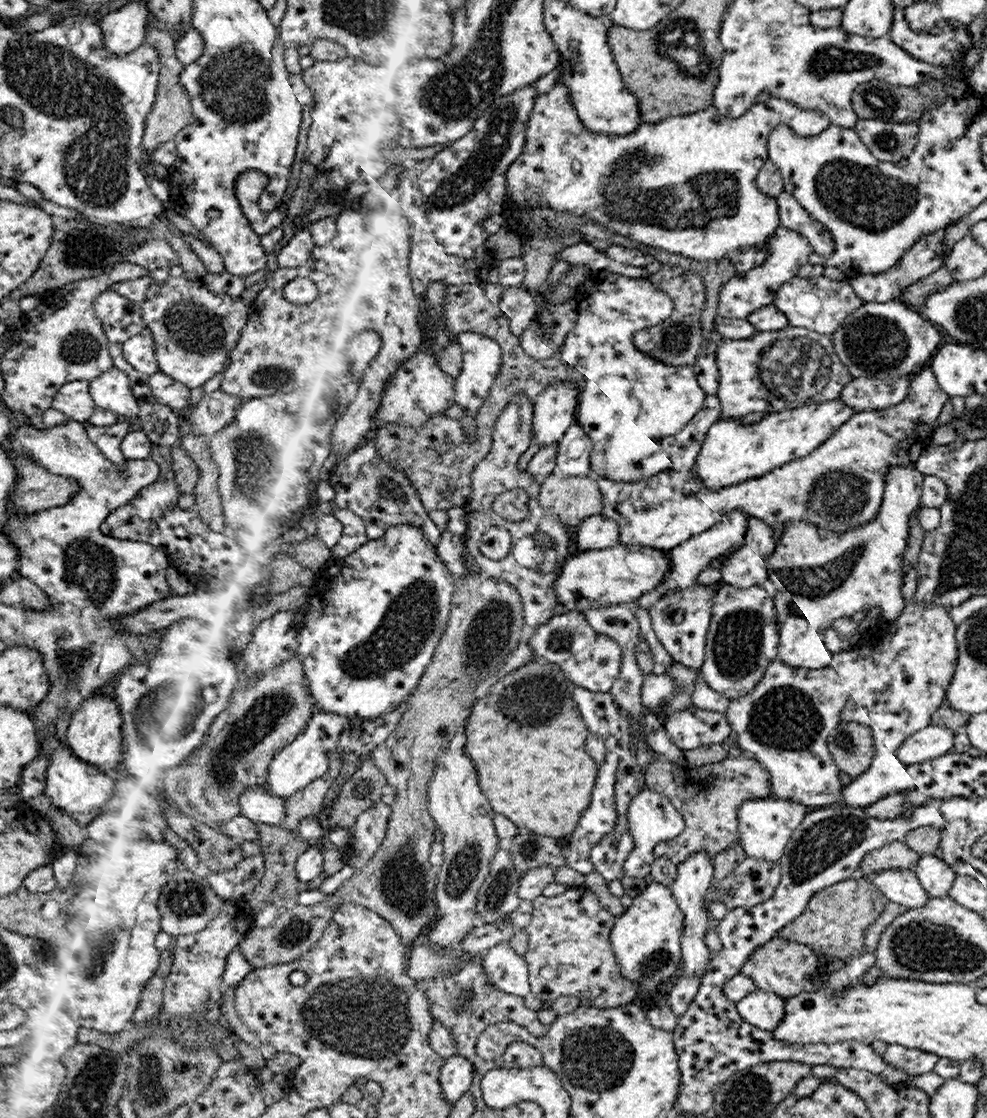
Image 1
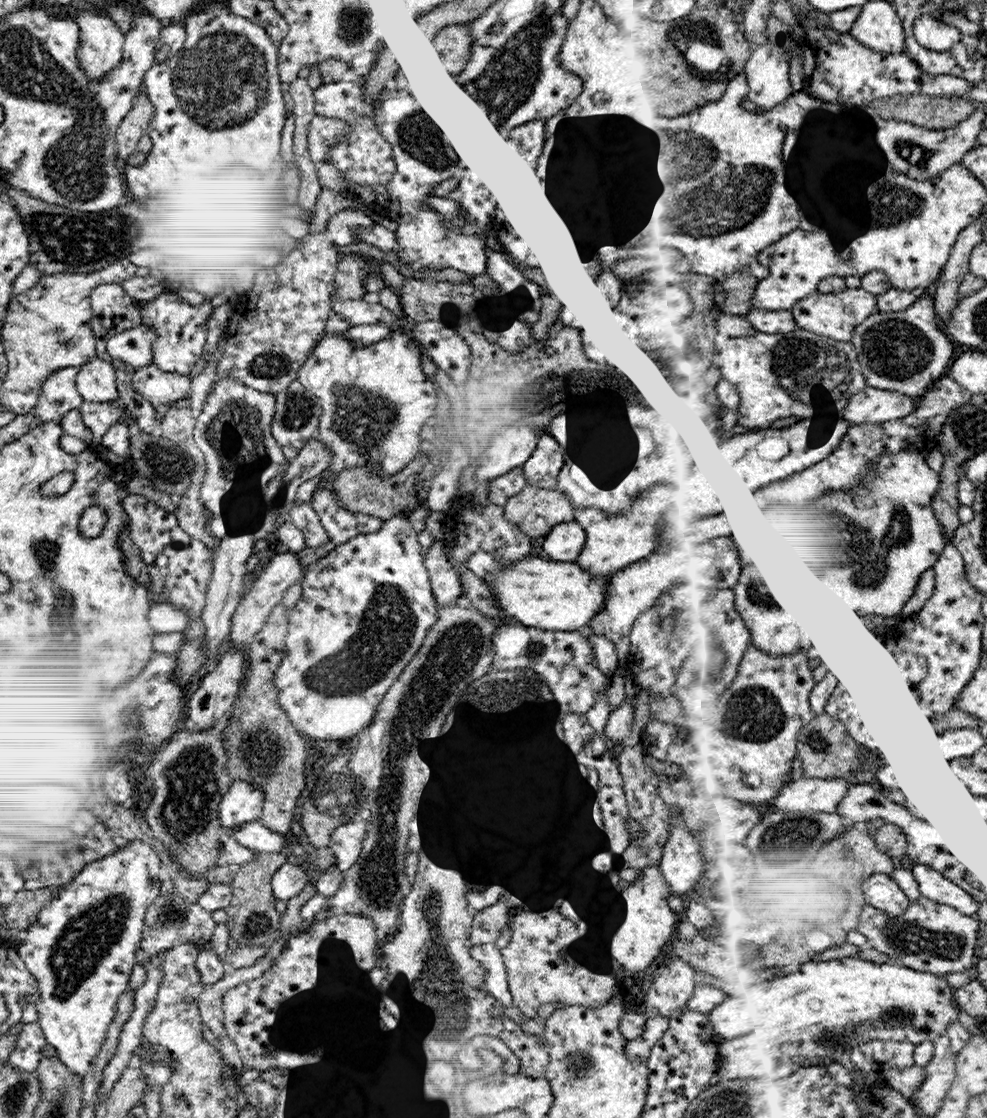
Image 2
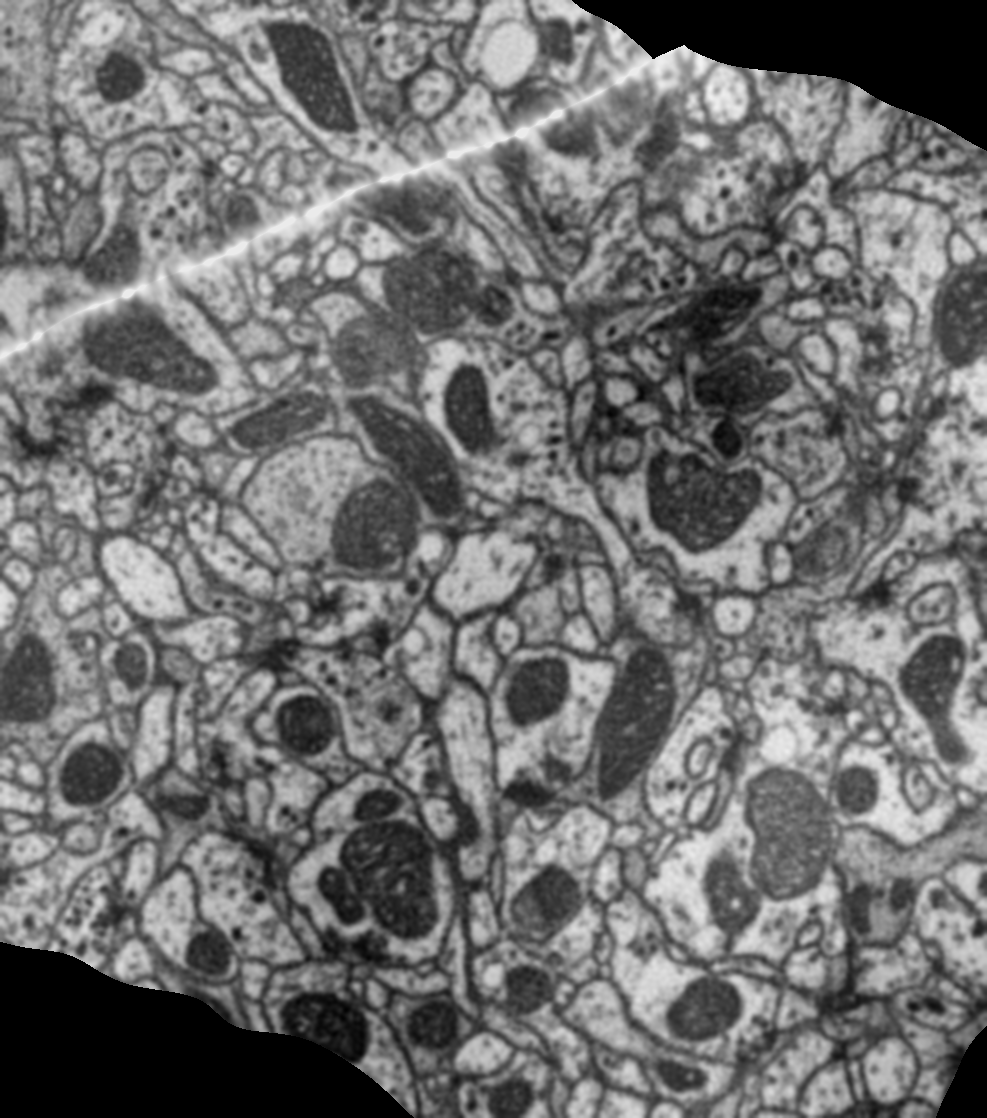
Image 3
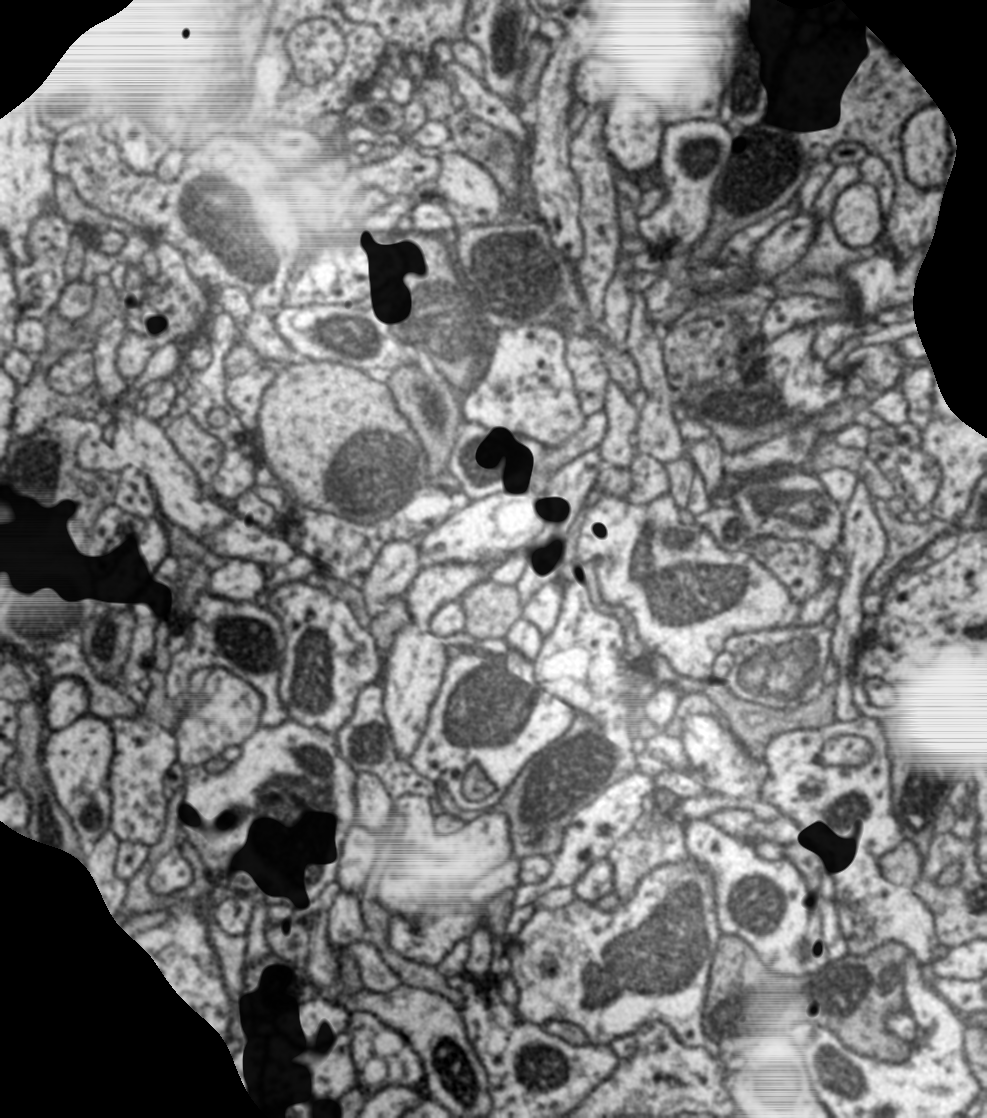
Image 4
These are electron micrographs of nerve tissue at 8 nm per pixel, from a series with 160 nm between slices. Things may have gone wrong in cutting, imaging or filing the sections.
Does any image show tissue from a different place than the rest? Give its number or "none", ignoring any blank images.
none

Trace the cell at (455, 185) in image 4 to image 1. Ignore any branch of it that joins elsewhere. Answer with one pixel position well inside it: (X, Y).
(307, 758)

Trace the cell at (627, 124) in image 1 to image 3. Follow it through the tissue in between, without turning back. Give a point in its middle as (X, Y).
(866, 792)

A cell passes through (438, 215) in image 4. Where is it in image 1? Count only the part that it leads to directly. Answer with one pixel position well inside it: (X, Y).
(258, 804)

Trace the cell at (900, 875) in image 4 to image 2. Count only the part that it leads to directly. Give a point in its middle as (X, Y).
(451, 51)

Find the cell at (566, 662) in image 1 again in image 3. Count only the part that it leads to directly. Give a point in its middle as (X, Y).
(382, 608)

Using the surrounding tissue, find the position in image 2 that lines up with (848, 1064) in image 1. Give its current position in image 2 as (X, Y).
(823, 1054)

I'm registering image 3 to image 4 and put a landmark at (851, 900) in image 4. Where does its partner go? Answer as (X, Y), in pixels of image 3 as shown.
(945, 731)

